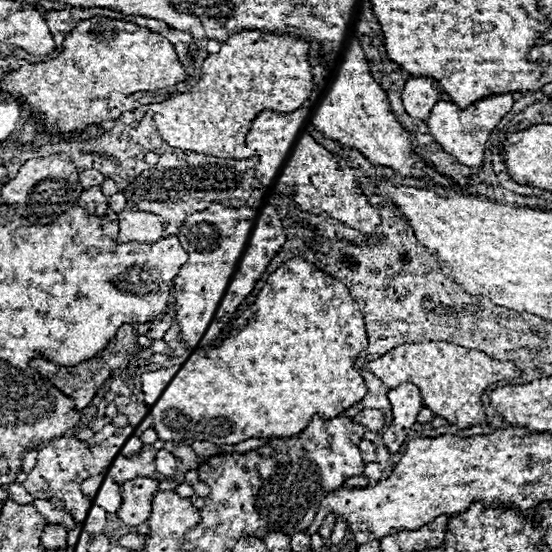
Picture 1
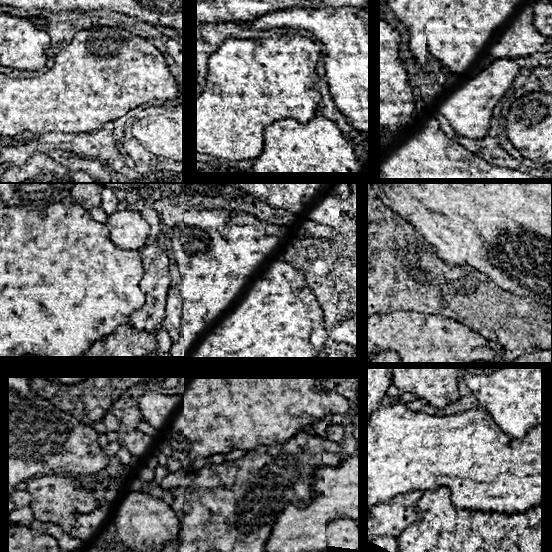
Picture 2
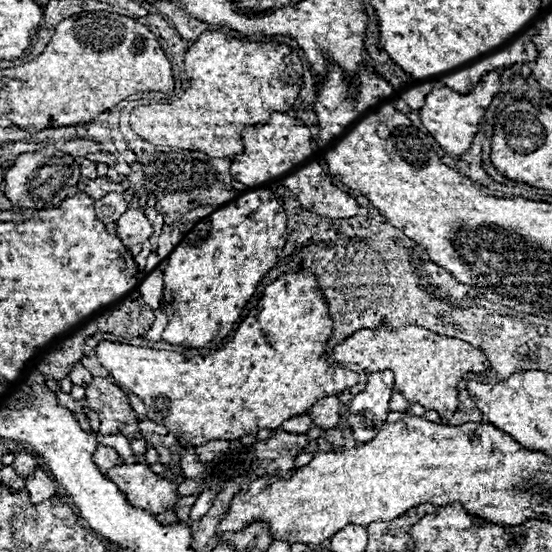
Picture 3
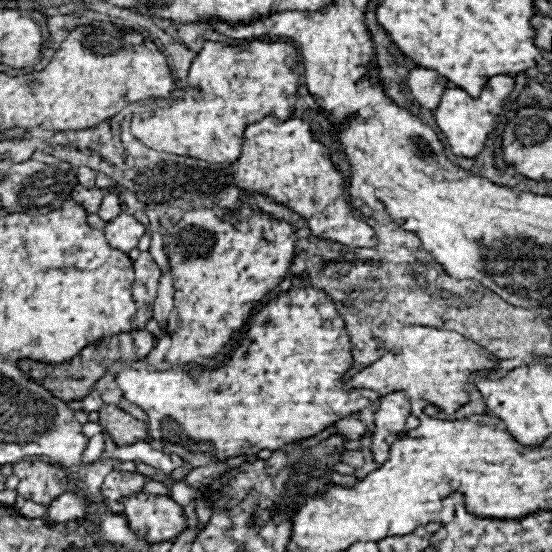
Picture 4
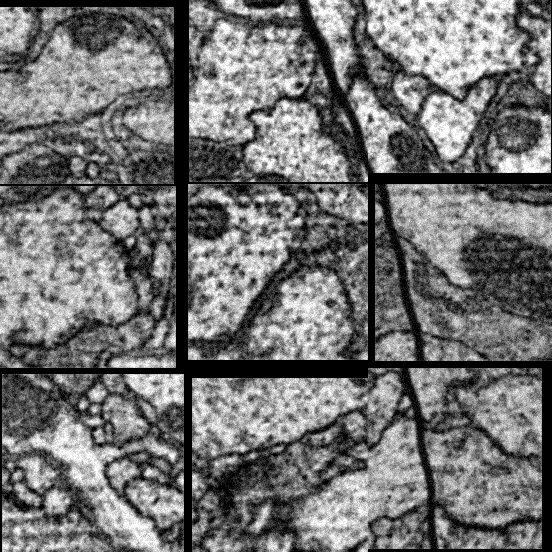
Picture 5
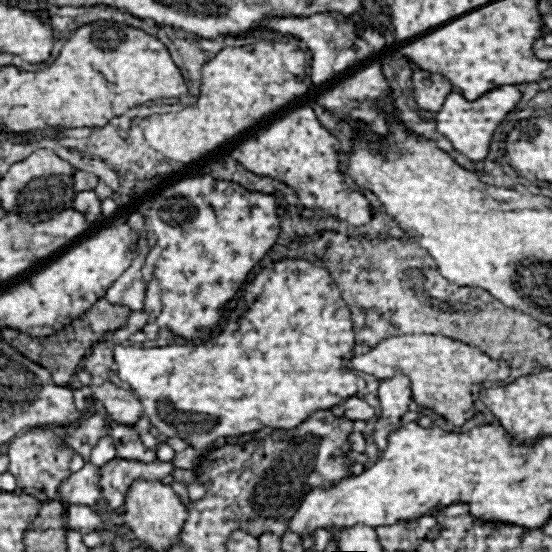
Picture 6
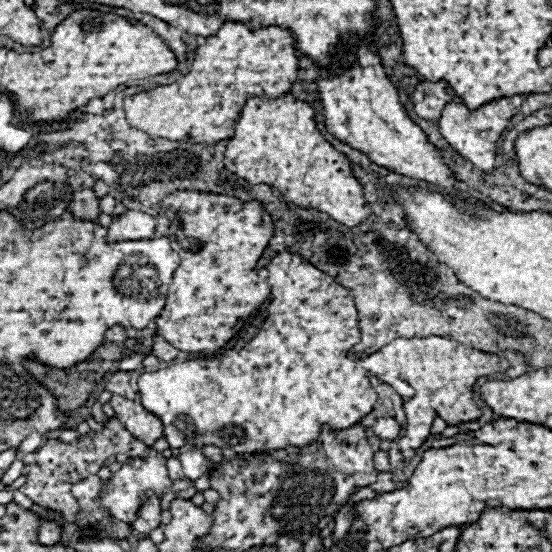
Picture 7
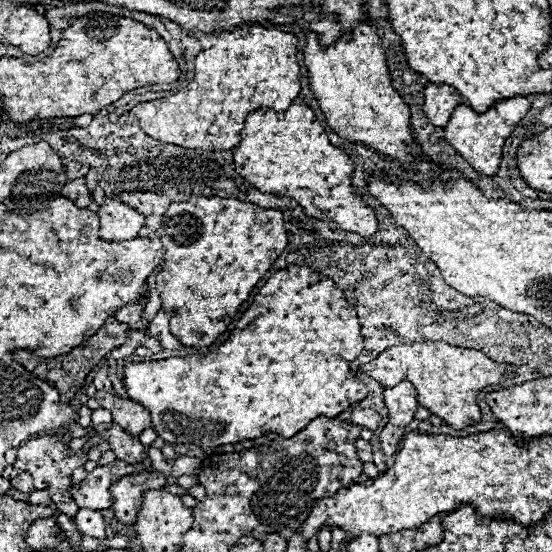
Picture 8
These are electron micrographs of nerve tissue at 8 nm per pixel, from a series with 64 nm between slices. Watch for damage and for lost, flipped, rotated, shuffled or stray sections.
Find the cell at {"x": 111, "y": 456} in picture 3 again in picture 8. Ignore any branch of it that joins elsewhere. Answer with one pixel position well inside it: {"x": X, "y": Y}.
{"x": 128, "y": 493}

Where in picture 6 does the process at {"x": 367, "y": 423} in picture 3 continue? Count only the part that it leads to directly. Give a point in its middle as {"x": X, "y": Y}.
{"x": 395, "y": 394}

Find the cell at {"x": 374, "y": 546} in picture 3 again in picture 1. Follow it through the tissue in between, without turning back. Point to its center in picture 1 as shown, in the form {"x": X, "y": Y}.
{"x": 432, "y": 535}

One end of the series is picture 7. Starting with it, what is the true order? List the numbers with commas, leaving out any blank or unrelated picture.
7, 1, 8, 6, 2, 4, 5, 3

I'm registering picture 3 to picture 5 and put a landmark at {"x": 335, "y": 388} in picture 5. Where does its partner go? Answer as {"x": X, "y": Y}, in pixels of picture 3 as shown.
{"x": 315, "y": 373}

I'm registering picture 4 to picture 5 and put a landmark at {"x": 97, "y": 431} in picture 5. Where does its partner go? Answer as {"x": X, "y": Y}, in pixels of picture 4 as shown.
{"x": 93, "y": 440}

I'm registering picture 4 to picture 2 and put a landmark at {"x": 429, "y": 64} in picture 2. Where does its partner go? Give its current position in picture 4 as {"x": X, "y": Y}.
{"x": 397, "y": 58}

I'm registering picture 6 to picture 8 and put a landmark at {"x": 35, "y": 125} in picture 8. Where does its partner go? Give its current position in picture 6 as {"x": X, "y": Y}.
{"x": 41, "y": 135}

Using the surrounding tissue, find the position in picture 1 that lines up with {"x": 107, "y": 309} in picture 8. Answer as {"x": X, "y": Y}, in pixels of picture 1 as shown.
{"x": 125, "y": 315}

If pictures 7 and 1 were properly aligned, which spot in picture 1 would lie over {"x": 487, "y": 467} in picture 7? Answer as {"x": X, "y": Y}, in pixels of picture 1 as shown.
{"x": 478, "y": 459}

